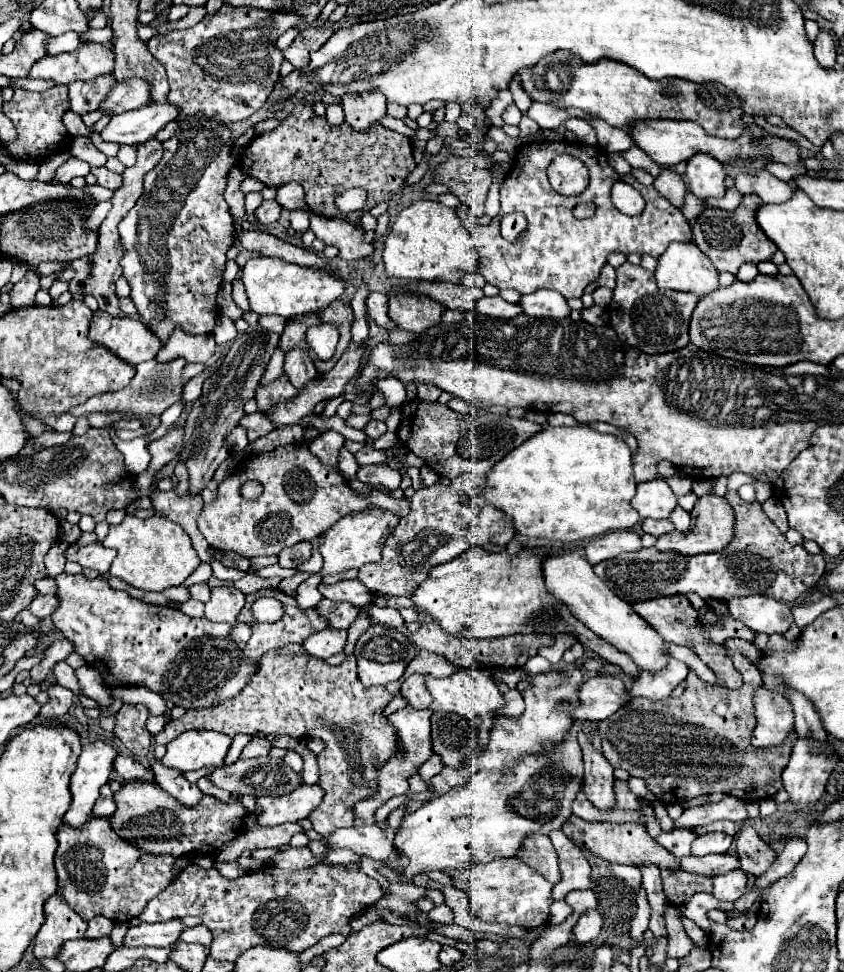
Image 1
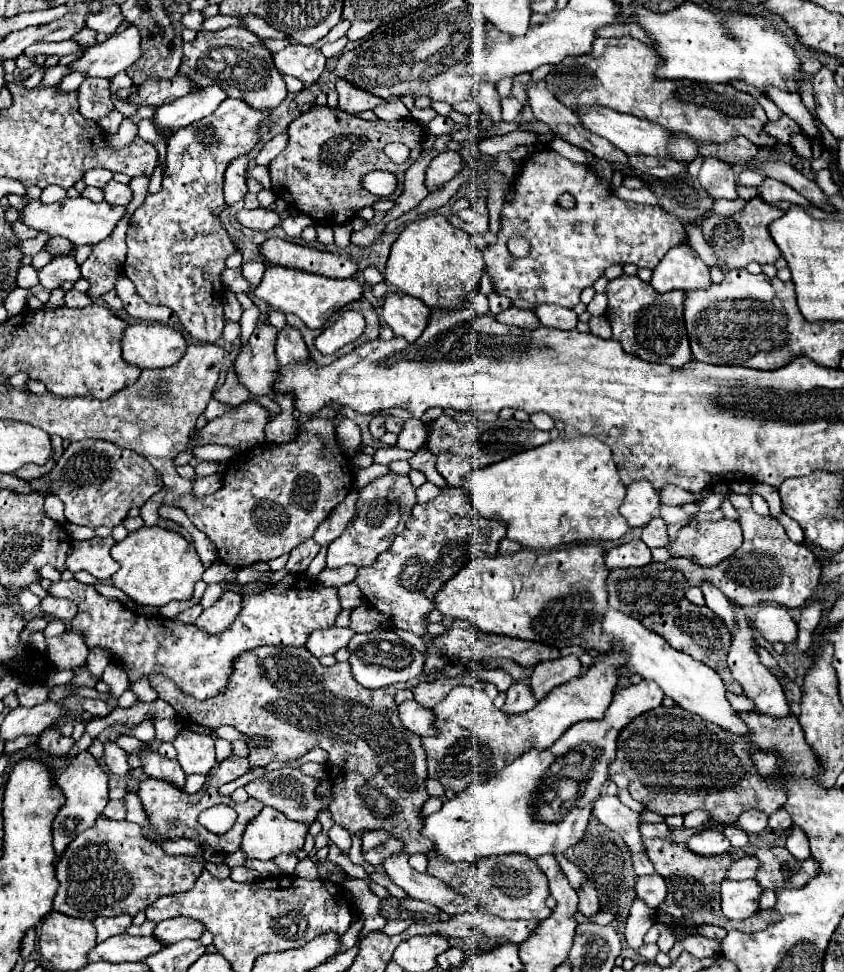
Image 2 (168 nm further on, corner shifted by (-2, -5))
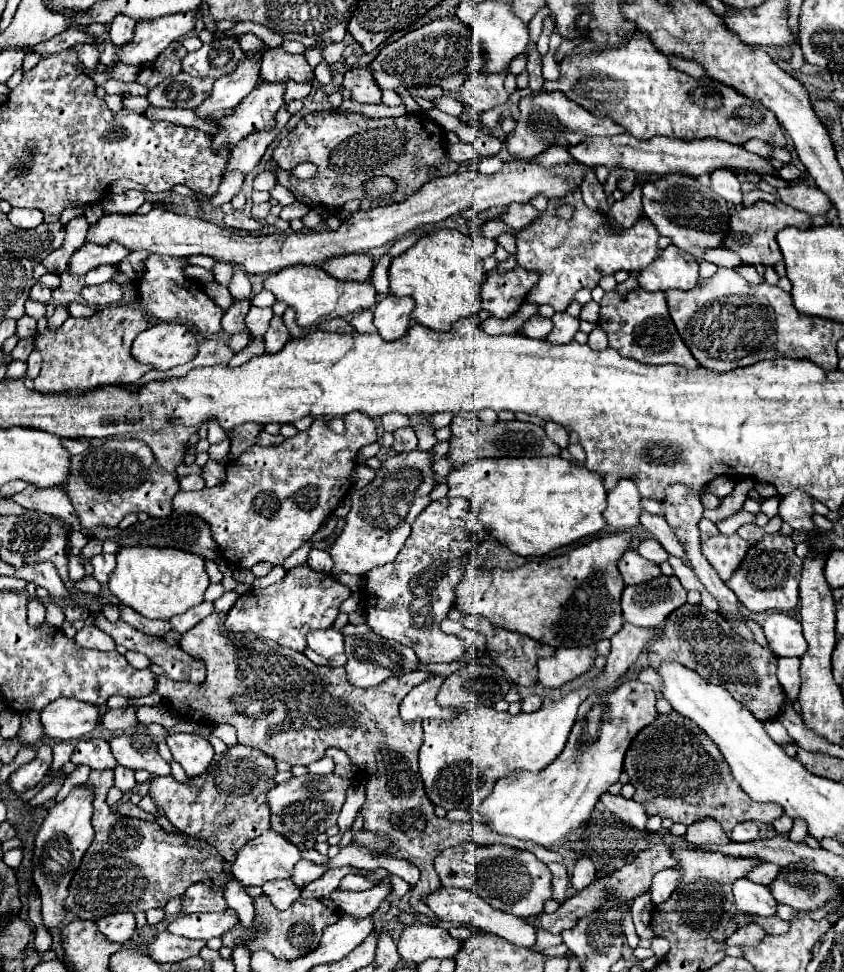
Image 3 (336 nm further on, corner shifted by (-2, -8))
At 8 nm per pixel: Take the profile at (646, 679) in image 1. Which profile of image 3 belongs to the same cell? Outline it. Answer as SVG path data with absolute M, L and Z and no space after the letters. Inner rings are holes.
M626 680L608 694L590 694L578 710L576 722L562 754L540 774L516 772L514 778L500 780L492 794L476 808L490 820L490 828L498 834L532 840L540 846L560 842L570 830L590 818L598 798L614 784L624 766L624 754L632 738L654 722L656 696L652 686L640 680Z

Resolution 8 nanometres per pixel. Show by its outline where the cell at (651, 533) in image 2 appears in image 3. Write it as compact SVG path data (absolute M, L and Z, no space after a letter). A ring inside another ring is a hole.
M650 538L650 540L642 540L640 546L638 546L638 554L644 556L646 560L654 562L654 564L662 564L668 560L668 552L660 546L658 540Z

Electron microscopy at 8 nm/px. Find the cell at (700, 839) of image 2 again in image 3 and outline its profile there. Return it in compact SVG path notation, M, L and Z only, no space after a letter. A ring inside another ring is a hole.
M702 818L700 822L694 822L686 828L684 840L702 846L702 844L726 844L730 838L714 818Z

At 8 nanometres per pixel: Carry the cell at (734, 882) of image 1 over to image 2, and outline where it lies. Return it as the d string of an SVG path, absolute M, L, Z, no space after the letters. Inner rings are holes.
M754 879L748 881L722 881L722 911L728 919L746 919L758 911L758 897L762 887Z

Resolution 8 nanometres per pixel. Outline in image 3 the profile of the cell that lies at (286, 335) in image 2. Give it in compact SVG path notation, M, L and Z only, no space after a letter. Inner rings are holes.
M274 316L268 324L268 330L264 332L264 344L266 344L266 352L276 352L280 350L280 346L284 346L284 342L290 338L282 316Z

